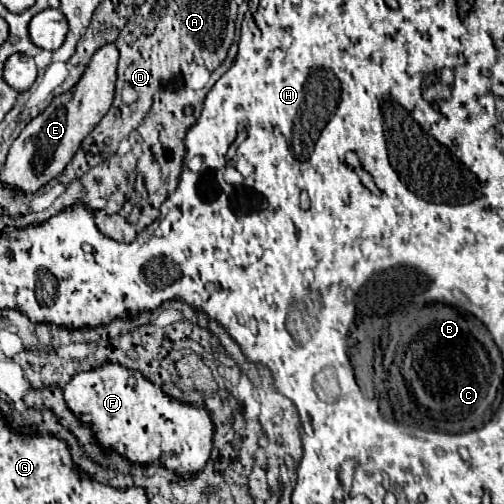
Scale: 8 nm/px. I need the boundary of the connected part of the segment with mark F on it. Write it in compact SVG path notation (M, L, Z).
M105 363L99 369L75 375L65 385L63 395L73 415L91 429L95 443L107 451L119 453L129 463L159 465L183 481L197 477L205 469L213 437L209 413L201 407L167 397L141 373Z

